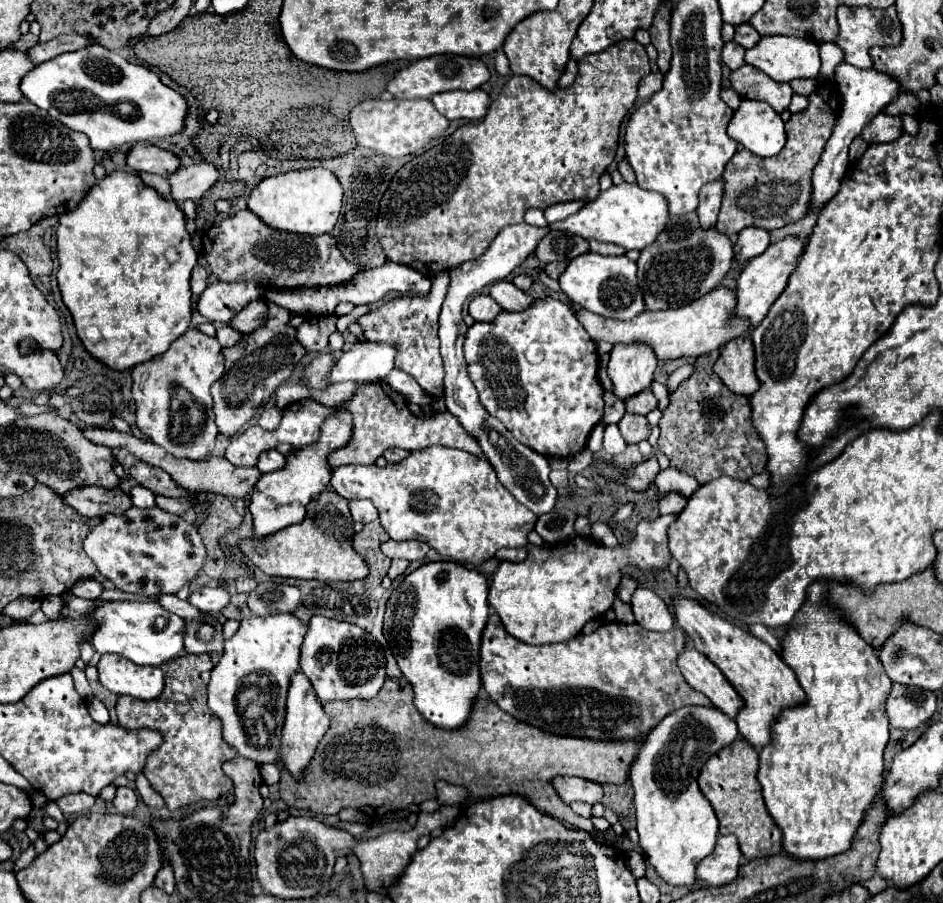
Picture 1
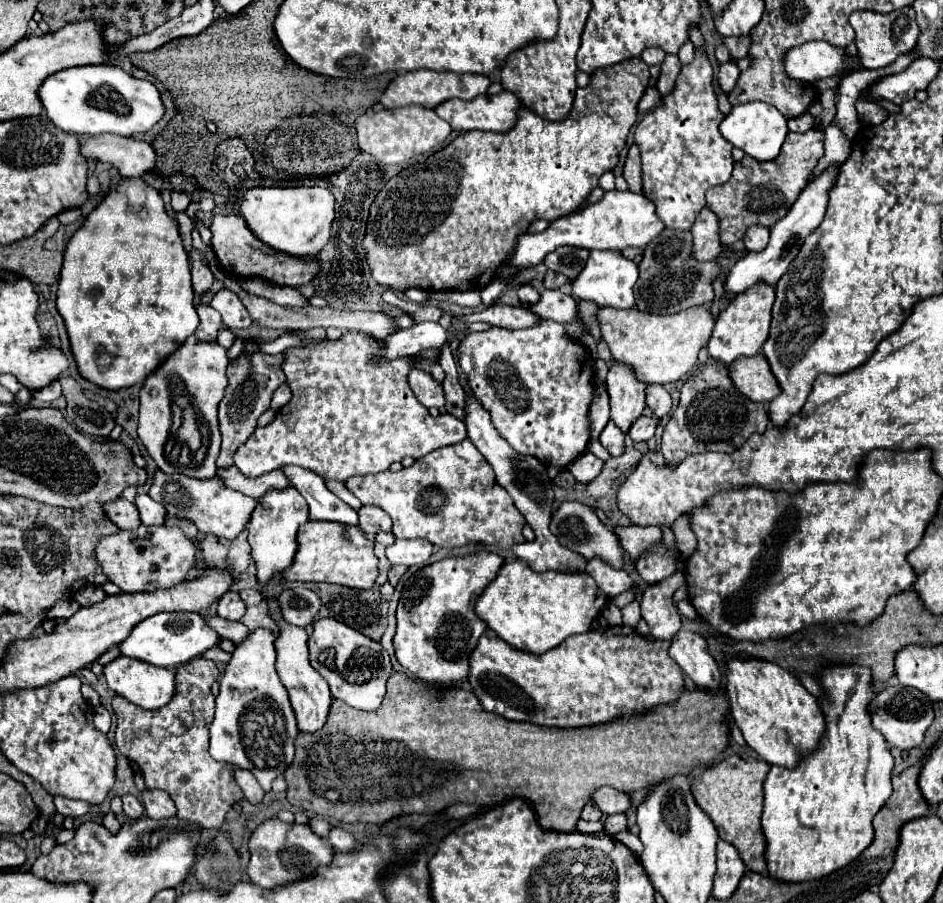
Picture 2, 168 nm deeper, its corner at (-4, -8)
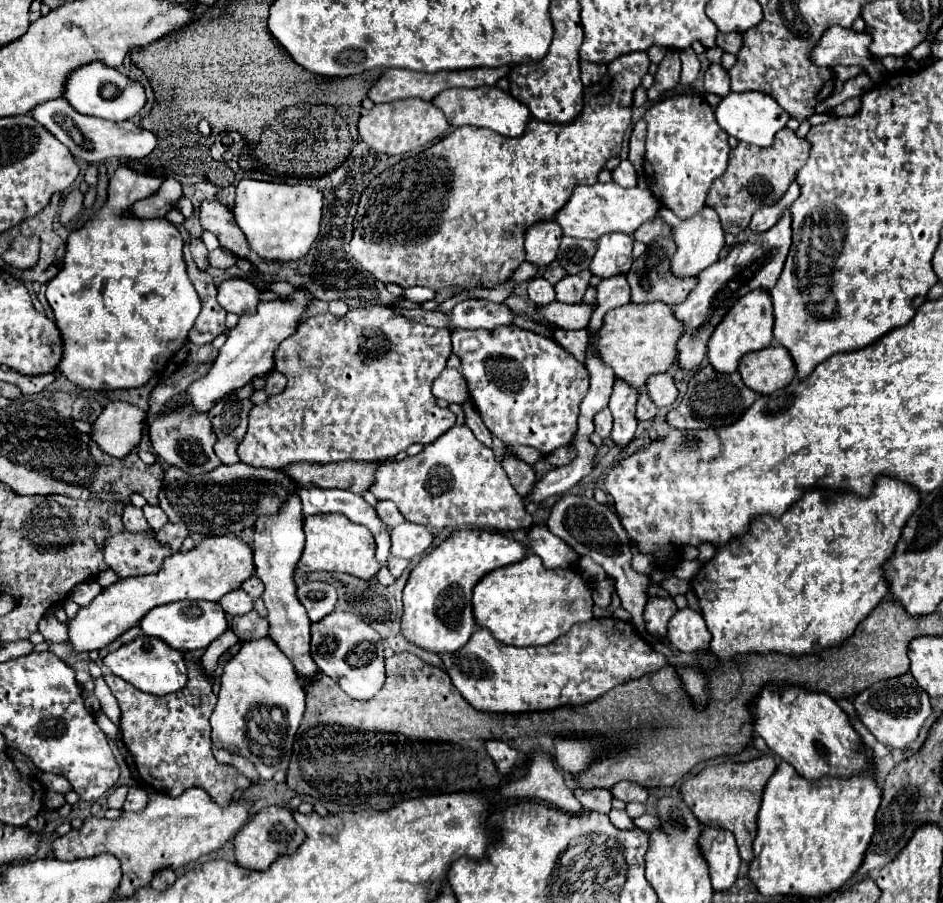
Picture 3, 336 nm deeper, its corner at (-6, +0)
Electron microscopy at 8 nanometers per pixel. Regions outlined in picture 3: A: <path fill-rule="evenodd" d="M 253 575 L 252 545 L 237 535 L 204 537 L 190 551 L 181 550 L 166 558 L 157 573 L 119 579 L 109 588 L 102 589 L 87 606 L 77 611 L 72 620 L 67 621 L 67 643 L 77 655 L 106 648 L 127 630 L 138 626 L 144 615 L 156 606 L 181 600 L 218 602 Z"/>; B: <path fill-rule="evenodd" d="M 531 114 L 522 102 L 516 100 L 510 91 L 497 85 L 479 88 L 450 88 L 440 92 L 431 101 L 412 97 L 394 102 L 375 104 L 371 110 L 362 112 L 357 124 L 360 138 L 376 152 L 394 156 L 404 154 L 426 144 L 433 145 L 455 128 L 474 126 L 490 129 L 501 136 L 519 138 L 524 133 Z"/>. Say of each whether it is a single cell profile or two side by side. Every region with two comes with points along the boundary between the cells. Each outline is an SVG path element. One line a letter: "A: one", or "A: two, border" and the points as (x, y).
A: one
B: two, border (431, 100), (445, 115), (447, 123), (452, 128)

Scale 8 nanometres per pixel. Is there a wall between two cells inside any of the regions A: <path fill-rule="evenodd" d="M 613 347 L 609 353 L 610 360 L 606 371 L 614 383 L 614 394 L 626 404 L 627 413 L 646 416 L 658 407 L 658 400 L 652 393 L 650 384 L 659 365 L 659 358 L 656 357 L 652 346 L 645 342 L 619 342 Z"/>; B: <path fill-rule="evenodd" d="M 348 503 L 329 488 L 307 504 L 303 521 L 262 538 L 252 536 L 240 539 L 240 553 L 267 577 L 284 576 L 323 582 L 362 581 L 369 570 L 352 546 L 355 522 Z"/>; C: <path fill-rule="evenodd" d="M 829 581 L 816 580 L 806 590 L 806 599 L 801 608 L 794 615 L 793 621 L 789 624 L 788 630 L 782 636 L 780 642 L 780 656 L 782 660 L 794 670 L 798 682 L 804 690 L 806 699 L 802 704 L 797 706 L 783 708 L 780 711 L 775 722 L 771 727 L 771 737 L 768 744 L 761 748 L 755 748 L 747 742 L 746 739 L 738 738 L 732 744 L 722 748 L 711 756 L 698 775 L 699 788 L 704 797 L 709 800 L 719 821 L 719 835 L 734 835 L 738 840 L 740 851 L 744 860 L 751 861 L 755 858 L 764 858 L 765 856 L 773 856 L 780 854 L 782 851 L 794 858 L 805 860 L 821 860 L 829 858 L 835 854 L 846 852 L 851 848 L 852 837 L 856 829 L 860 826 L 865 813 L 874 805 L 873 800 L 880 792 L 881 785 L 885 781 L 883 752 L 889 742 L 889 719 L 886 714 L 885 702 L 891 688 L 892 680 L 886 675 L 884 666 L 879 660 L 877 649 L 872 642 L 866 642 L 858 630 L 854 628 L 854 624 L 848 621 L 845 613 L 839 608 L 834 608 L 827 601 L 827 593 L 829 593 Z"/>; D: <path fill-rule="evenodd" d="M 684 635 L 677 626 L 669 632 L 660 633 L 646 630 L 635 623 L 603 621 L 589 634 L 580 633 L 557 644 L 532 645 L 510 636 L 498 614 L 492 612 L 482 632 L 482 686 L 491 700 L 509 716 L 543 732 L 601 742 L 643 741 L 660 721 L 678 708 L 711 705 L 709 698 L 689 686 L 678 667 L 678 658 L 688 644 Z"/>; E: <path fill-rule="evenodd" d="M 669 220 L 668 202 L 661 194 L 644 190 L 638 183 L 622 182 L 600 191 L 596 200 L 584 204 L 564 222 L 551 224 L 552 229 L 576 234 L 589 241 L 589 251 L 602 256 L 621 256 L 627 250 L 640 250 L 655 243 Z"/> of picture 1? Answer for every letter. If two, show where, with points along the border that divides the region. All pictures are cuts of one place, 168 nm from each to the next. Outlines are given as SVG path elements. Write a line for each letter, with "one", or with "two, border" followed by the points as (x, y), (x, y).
A: two, border (650, 388), (646, 387), (633, 395), (629, 395), (623, 401)
B: one
C: two, border (758, 748), (756, 779), (761, 788), (765, 808), (782, 834), (783, 850)
D: one
E: two, border (589, 241), (595, 239), (611, 242), (625, 250)

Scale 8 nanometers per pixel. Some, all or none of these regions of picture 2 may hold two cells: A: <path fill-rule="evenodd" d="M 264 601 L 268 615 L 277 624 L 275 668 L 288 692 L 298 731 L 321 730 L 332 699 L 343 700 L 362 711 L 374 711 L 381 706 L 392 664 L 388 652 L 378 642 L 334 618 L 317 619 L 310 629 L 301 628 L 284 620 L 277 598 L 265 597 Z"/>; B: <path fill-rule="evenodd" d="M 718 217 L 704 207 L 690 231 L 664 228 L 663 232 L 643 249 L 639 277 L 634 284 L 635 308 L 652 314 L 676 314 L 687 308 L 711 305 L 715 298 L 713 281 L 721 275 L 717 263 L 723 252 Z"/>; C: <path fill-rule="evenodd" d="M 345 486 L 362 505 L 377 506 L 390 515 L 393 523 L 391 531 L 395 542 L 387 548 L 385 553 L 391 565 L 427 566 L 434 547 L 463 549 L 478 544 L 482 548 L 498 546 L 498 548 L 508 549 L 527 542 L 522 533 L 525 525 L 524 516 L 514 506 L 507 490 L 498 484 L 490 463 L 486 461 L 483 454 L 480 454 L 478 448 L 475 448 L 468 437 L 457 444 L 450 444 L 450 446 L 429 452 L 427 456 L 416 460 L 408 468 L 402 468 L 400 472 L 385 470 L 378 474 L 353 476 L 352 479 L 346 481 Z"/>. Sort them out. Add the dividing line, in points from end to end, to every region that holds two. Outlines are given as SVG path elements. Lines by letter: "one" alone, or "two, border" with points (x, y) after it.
A: two, border (310, 629), (306, 643), (309, 664), (326, 682), (333, 698)
B: two, border (690, 231), (691, 256), (703, 262), (716, 261)
C: two, border (395, 538), (423, 537), (433, 547)

